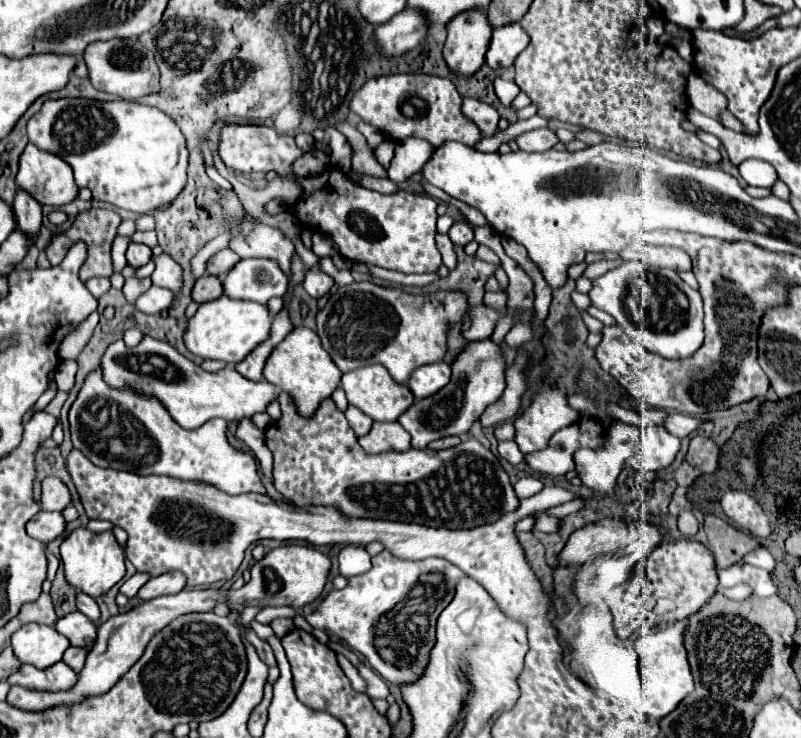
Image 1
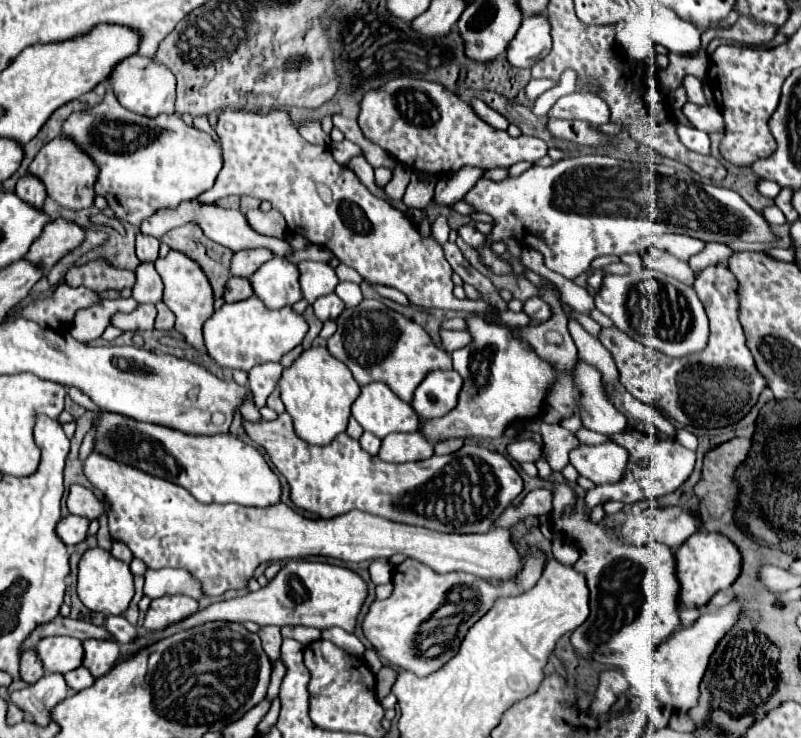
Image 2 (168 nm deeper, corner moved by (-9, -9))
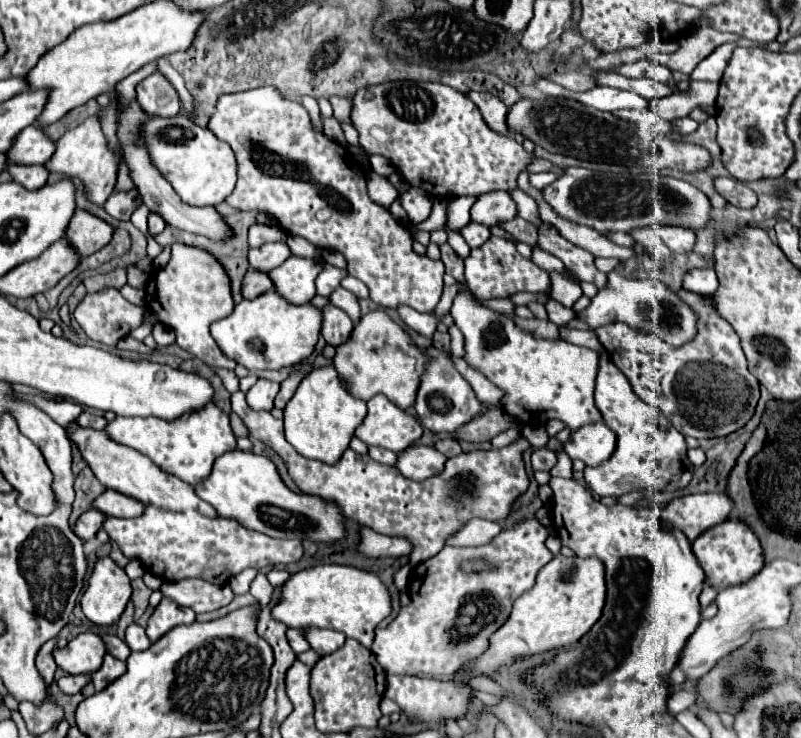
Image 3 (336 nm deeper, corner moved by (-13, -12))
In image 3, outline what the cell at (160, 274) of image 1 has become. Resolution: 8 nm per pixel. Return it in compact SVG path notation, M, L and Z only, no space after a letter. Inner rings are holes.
M174 243L170 263L164 269L154 271L148 279L146 307L156 315L162 325L170 327L176 333L176 345L180 349L214 367L236 367L236 361L228 361L228 357L220 351L210 335L210 325L218 319L228 317L234 311L230 277L212 253L200 247Z

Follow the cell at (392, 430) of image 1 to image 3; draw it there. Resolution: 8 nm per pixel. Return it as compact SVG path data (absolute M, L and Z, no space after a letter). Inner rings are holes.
M418 445L402 453L402 457L398 457L396 467L404 477L412 481L424 481L426 477L434 477L442 473L444 463L446 463L446 457L440 451L436 451L434 447Z

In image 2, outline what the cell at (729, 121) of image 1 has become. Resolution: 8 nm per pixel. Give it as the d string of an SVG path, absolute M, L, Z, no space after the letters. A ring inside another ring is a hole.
M686 102L682 112L692 122L692 126L698 130L704 130L708 134L712 134L712 132L724 134L726 132L726 124L724 124L724 118L722 118L722 112L718 110L718 106L710 106L710 104L698 106L698 104Z

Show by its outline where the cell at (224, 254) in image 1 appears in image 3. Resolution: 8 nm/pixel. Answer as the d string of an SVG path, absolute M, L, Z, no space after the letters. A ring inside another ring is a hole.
M266 243L258 249L250 249L248 257L250 257L250 267L264 271L266 269L276 269L278 265L282 265L288 257L290 257L290 249L286 243Z

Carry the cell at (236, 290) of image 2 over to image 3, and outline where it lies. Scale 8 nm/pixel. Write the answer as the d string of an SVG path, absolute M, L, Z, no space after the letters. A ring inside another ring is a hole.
M248 269L246 277L244 277L244 283L242 283L244 299L256 299L258 295L262 295L270 289L274 289L274 283L266 273L260 273L256 269Z

